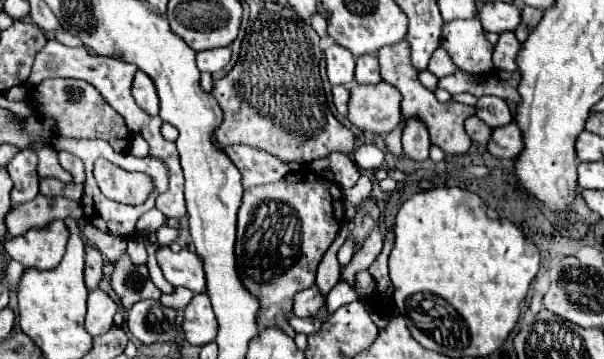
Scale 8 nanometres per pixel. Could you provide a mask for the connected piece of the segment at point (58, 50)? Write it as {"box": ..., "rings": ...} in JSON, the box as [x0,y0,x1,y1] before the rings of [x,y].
{"box":[29,39,187,217],"rings":[[[49,39],[47,45],[35,55],[35,61],[33,61],[33,69],[31,69],[31,75],[29,75],[29,85],[35,87],[37,83],[41,83],[43,79],[49,79],[49,77],[69,77],[69,79],[83,79],[87,83],[91,83],[101,95],[103,99],[117,111],[125,117],[125,123],[127,127],[133,131],[133,133],[141,133],[143,139],[149,143],[149,155],[151,157],[157,157],[161,159],[165,165],[167,165],[167,171],[169,171],[169,187],[165,193],[157,195],[157,201],[155,201],[155,207],[167,215],[167,217],[183,217],[187,211],[185,211],[185,199],[183,199],[183,171],[181,171],[181,165],[179,165],[179,153],[175,149],[175,143],[169,143],[163,139],[161,135],[161,117],[149,117],[149,115],[143,115],[143,111],[135,105],[133,97],[131,97],[131,81],[133,81],[133,75],[135,75],[137,67],[131,65],[131,63],[125,63],[125,61],[119,61],[119,59],[113,59],[113,57],[99,57],[99,55],[89,55],[87,47],[65,47],[61,43],[57,43],[55,39]]]}

